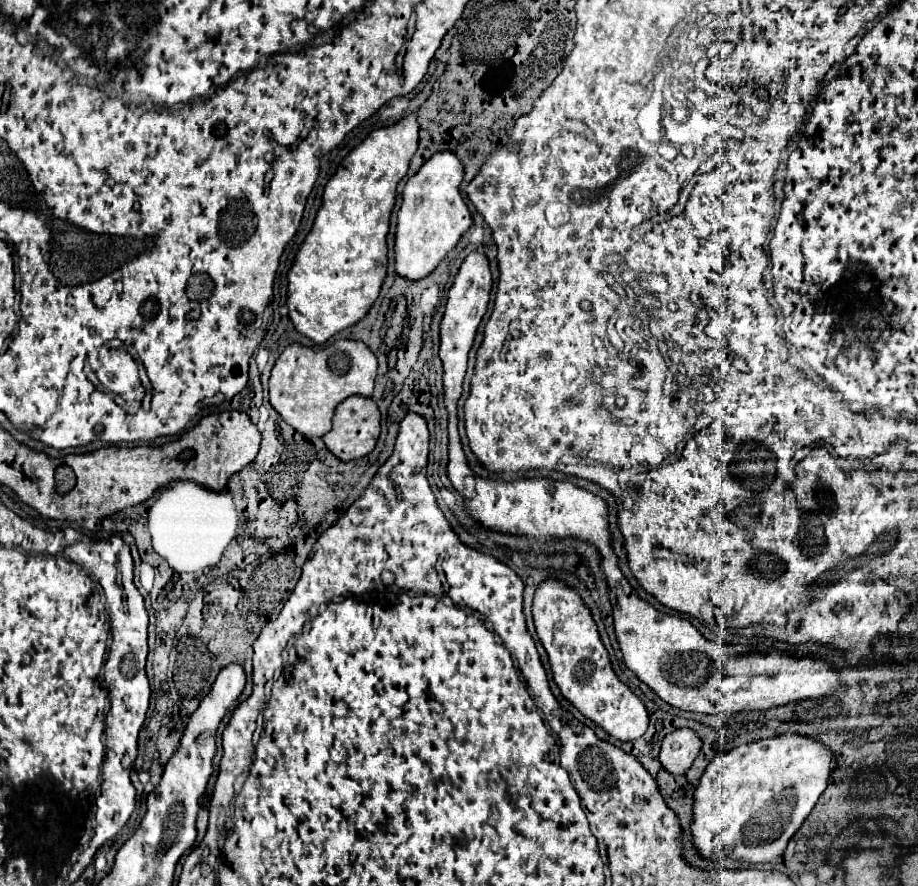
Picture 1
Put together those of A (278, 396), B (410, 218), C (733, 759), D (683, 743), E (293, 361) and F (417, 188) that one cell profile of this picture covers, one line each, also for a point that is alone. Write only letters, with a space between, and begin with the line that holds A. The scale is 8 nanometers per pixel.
A E
B F
C
D

